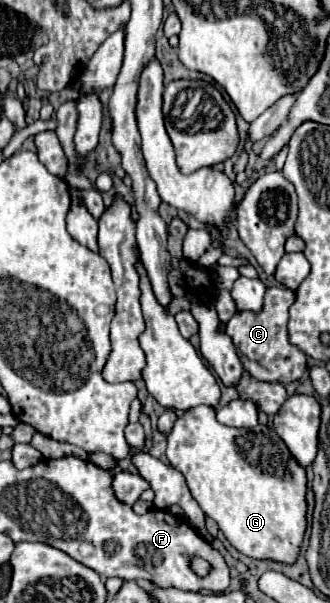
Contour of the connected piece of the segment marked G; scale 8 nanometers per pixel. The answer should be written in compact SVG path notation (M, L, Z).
M195 406L175 420L175 426L167 436L165 454L169 464L185 476L191 496L197 500L205 516L217 522L231 546L255 560L297 562L307 528L307 474L273 428L261 424L247 430L229 428L217 422L211 406Z

